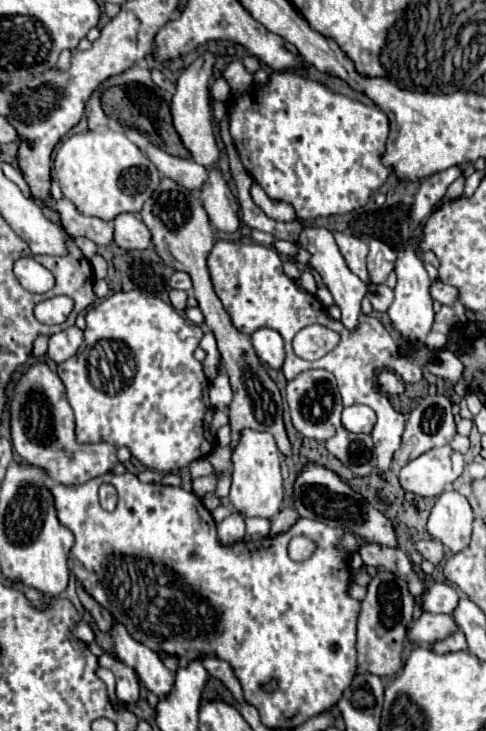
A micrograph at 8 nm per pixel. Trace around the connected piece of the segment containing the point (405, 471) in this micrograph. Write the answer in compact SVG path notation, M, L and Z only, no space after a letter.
M449 445L431 449L409 461L399 471L399 483L405 491L421 497L437 497L447 483L453 483L463 471L463 455Z

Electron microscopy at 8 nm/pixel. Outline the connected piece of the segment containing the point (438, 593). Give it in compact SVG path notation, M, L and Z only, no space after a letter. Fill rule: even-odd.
M429 583L427 593L421 599L423 611L429 613L451 613L459 601L457 591L447 583Z

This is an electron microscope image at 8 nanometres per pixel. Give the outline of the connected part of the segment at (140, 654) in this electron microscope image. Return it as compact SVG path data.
M115 623L109 631L113 641L113 653L129 667L133 667L145 687L157 697L165 697L173 685L173 673L161 663L155 651L141 641L133 639L125 625Z

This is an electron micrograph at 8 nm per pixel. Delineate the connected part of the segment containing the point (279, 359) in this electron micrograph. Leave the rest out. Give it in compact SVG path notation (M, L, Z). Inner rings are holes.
M261 327L251 335L251 341L253 341L253 347L255 347L257 355L261 357L261 361L271 365L273 369L279 369L283 365L283 359L285 359L283 339L275 329Z

